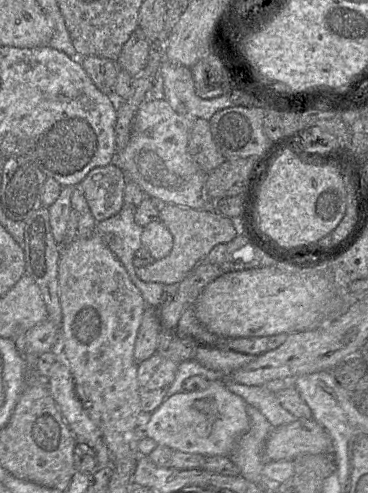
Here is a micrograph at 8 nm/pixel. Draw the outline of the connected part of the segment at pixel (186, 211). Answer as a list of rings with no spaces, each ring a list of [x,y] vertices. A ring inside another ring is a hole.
[[[209,202],[210,206],[206,206],[202,209],[193,209],[188,206],[179,206],[175,204],[165,204],[161,208],[159,220],[172,234],[173,248],[170,254],[165,258],[155,260],[154,263],[150,265],[136,269],[135,272],[142,281],[161,284],[179,284],[210,253],[213,247],[221,243],[228,243],[237,236],[232,219],[217,212],[213,208],[213,203],[215,202]]]

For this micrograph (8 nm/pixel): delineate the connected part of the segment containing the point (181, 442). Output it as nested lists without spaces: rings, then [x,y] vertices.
[[[225,380],[210,381],[205,390],[178,392],[150,415],[145,436],[173,451],[200,454],[205,457],[229,456],[238,439],[249,429],[247,404],[225,385]]]

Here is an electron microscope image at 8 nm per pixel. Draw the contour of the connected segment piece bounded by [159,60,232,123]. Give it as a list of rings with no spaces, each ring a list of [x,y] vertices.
[[[163,61],[159,74],[163,79],[164,100],[174,111],[183,117],[209,121],[218,111],[232,107],[229,95],[212,99],[202,99],[196,94],[195,84],[190,71],[182,65]]]

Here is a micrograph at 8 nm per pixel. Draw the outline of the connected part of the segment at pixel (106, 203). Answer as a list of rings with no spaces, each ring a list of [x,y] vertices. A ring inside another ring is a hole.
[[[110,163],[92,169],[80,183],[80,189],[96,222],[120,212],[127,180],[124,171],[117,164]]]

